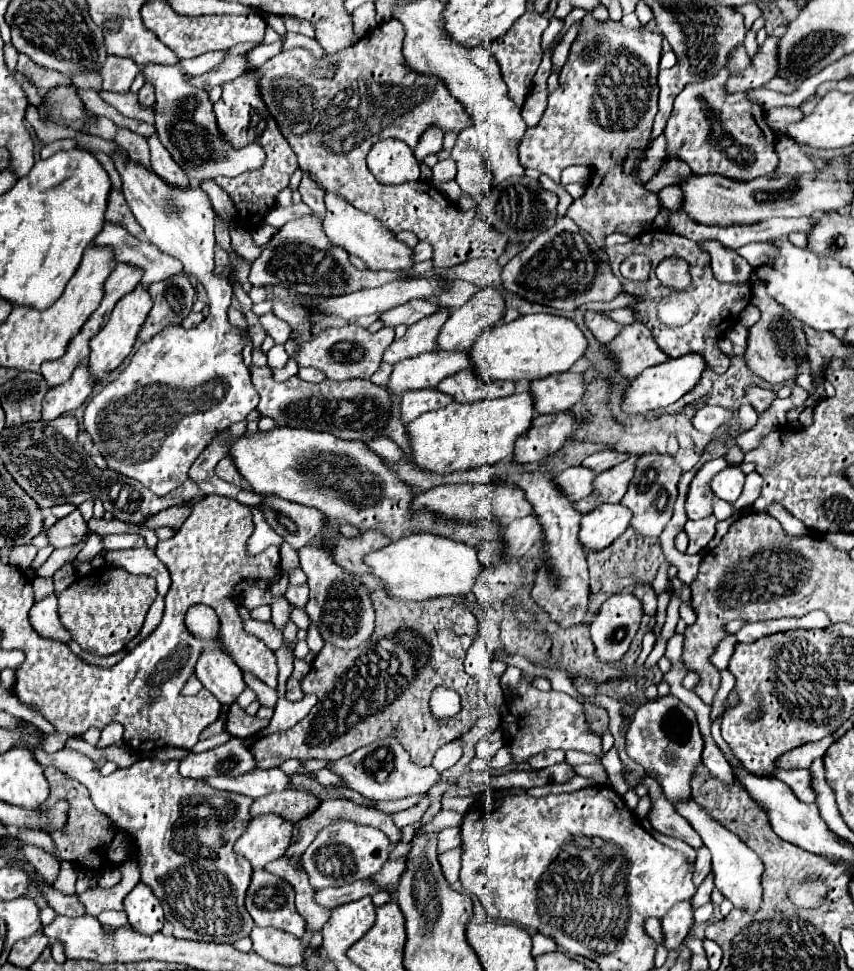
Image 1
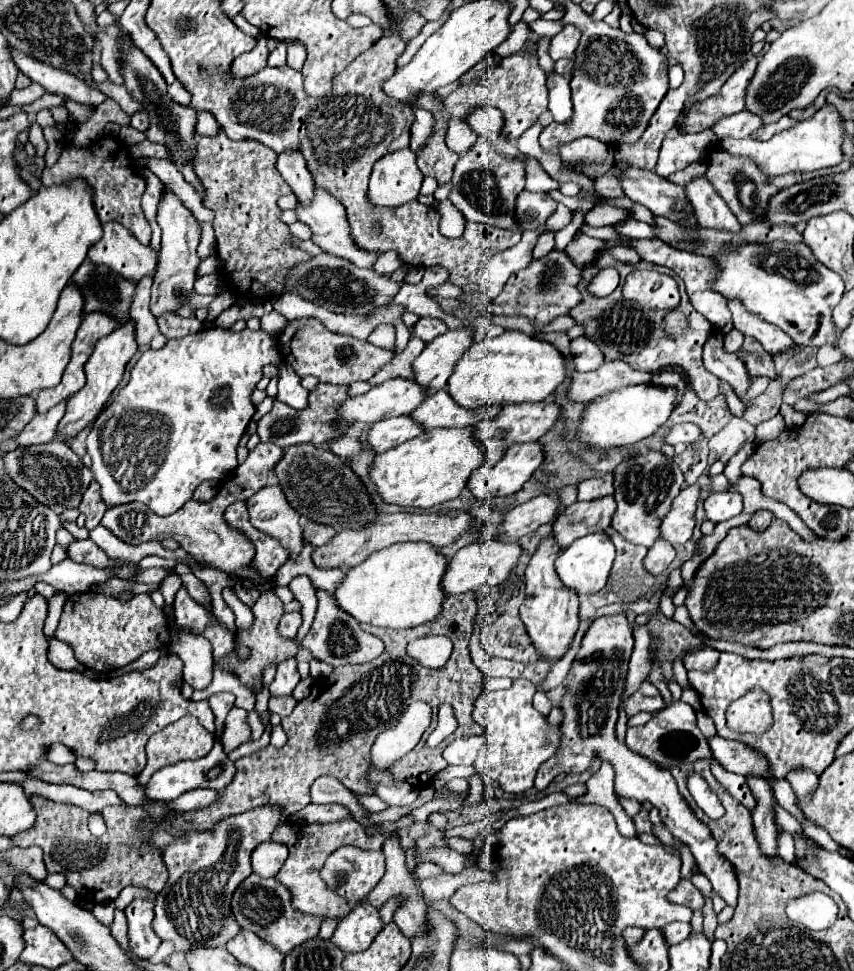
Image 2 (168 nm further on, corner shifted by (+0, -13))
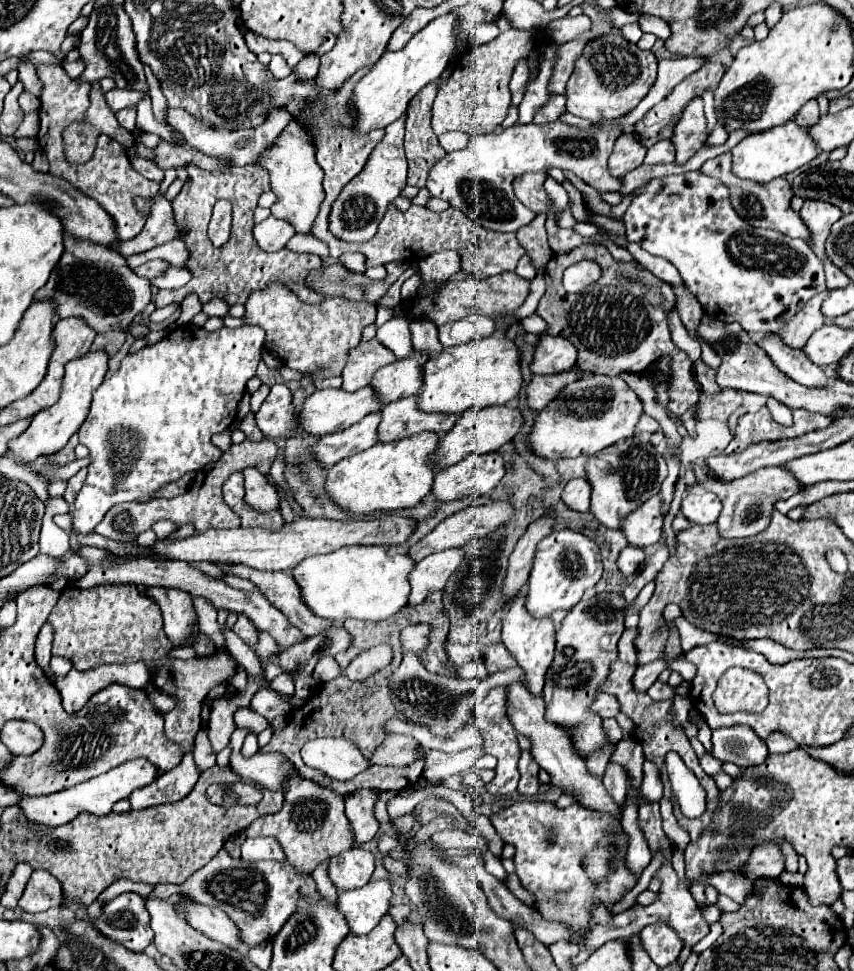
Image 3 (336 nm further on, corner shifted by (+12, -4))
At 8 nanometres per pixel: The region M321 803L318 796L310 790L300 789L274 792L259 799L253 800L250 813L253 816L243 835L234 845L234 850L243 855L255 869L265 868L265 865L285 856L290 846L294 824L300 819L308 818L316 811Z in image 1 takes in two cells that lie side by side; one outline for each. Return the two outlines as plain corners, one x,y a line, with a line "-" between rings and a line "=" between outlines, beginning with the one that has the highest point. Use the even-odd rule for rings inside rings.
284,790
253,800
250,813
253,817
273,813
295,824
312,815
320,803
318,796
310,790
=
273,813
258,815
247,824
247,829
234,845
234,850
243,855
255,869
285,856
290,846
294,824

